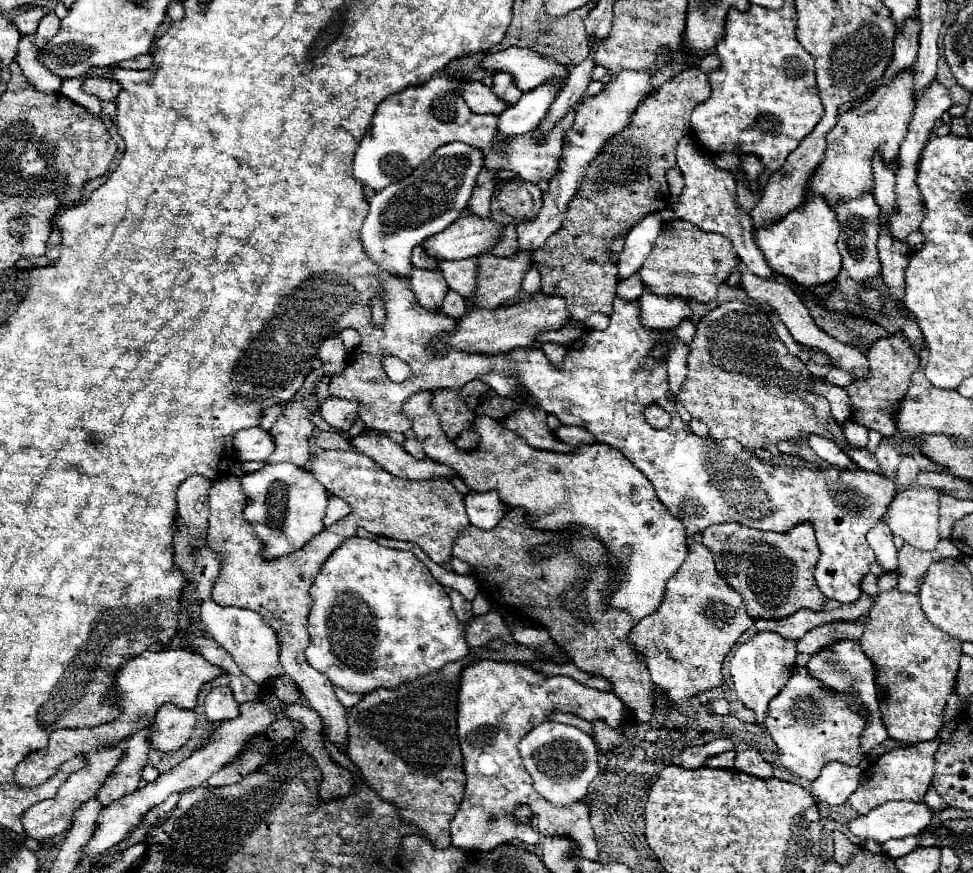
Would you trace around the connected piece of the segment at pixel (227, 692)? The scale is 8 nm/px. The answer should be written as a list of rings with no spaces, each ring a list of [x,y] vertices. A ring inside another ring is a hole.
[[[226,686],[214,688],[214,690],[206,696],[206,704],[204,704],[204,710],[206,710],[206,716],[208,716],[210,722],[232,720],[232,718],[236,718],[236,714],[240,712],[238,708],[240,708],[240,704],[234,700],[232,690],[226,688]]]

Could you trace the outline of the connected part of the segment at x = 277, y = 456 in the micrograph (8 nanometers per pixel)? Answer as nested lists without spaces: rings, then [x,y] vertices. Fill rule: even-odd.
[[[310,390],[306,398],[294,398],[288,402],[288,408],[270,428],[276,450],[268,462],[292,462],[296,466],[306,466],[314,430],[314,422],[310,420],[310,416],[318,412],[318,408],[320,400],[314,390]]]

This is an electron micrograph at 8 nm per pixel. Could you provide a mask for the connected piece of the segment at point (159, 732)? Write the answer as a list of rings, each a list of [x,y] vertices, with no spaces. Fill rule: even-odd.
[[[166,702],[156,712],[156,722],[150,732],[150,746],[162,752],[180,750],[190,740],[196,726],[194,710],[180,710],[172,702]]]

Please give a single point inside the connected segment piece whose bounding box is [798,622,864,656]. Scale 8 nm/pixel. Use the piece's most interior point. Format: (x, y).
(822, 636)

